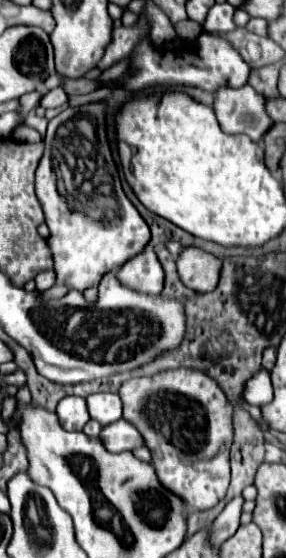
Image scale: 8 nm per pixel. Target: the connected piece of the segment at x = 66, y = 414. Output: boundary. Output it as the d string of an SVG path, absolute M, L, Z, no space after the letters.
M64 397L58 403L56 415L66 431L82 431L84 425L90 421L84 397Z

